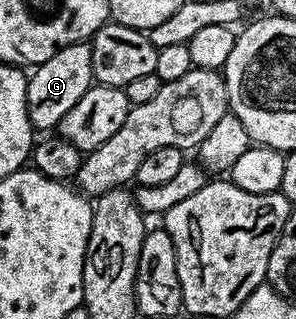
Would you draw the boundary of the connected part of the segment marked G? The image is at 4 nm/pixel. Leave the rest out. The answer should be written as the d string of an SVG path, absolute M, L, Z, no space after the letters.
M89 42L73 43L48 57L48 61L37 64L29 72L26 80L26 104L28 117L32 121L35 132L50 133L58 126L58 122L84 97L84 93L94 83L92 73L92 49Z

